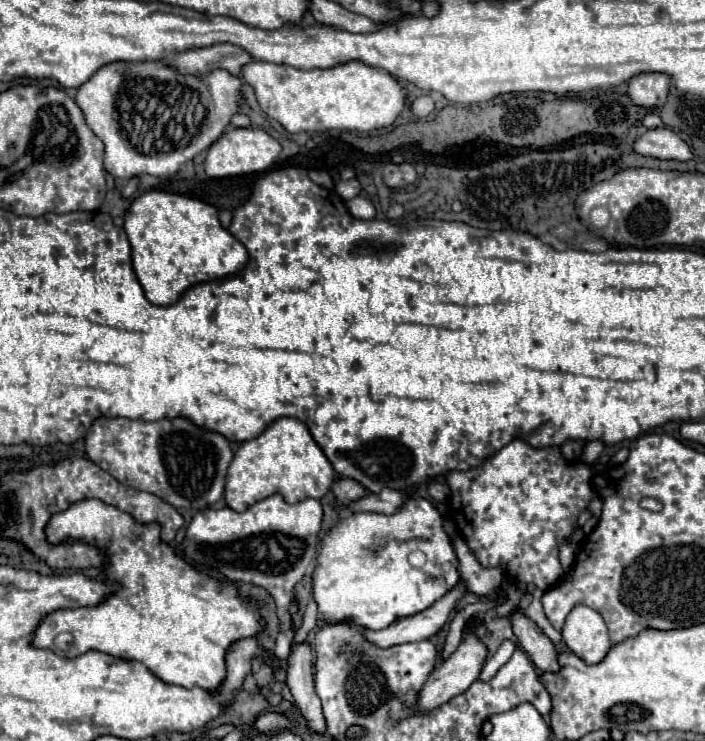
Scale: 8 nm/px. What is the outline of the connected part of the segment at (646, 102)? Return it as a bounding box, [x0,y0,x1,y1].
[627,73,671,107]

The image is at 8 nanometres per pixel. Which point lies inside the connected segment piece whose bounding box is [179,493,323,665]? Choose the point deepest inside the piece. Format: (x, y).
(272, 544)

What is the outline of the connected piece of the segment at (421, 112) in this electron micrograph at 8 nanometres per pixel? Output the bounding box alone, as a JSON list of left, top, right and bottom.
[411,95,435,117]

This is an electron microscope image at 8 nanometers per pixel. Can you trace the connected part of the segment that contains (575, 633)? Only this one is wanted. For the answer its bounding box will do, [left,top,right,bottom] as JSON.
[561,605,611,665]

